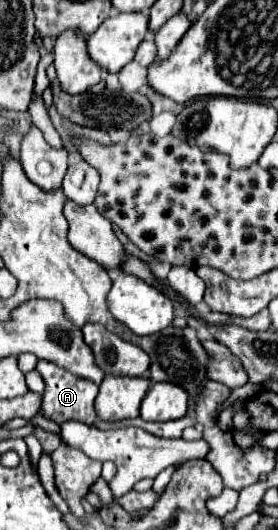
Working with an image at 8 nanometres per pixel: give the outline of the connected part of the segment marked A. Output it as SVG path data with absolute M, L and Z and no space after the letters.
M38 360L38 366L36 370L42 374L44 382L46 382L46 390L44 390L44 400L42 400L42 416L56 422L56 424L62 424L62 422L70 422L70 420L78 420L78 422L84 422L88 426L96 424L96 412L94 412L94 394L98 394L98 386L90 380L84 380L84 378L78 378L66 370L62 370L60 366L48 362L48 360Z

